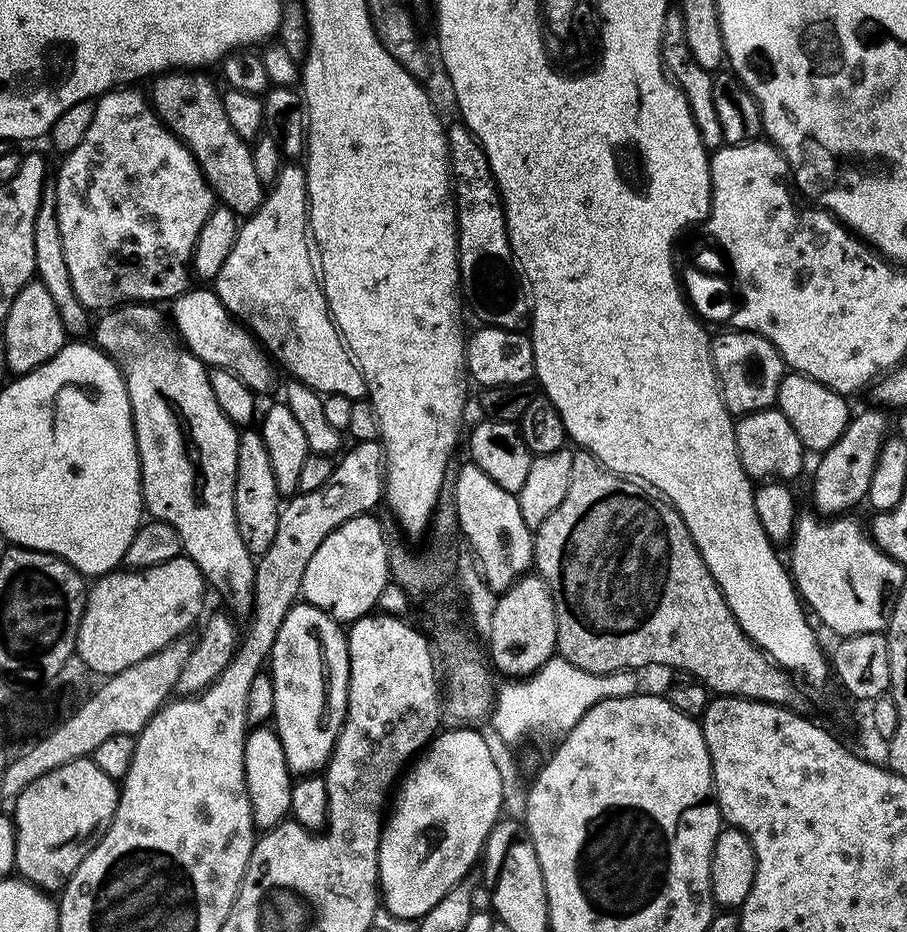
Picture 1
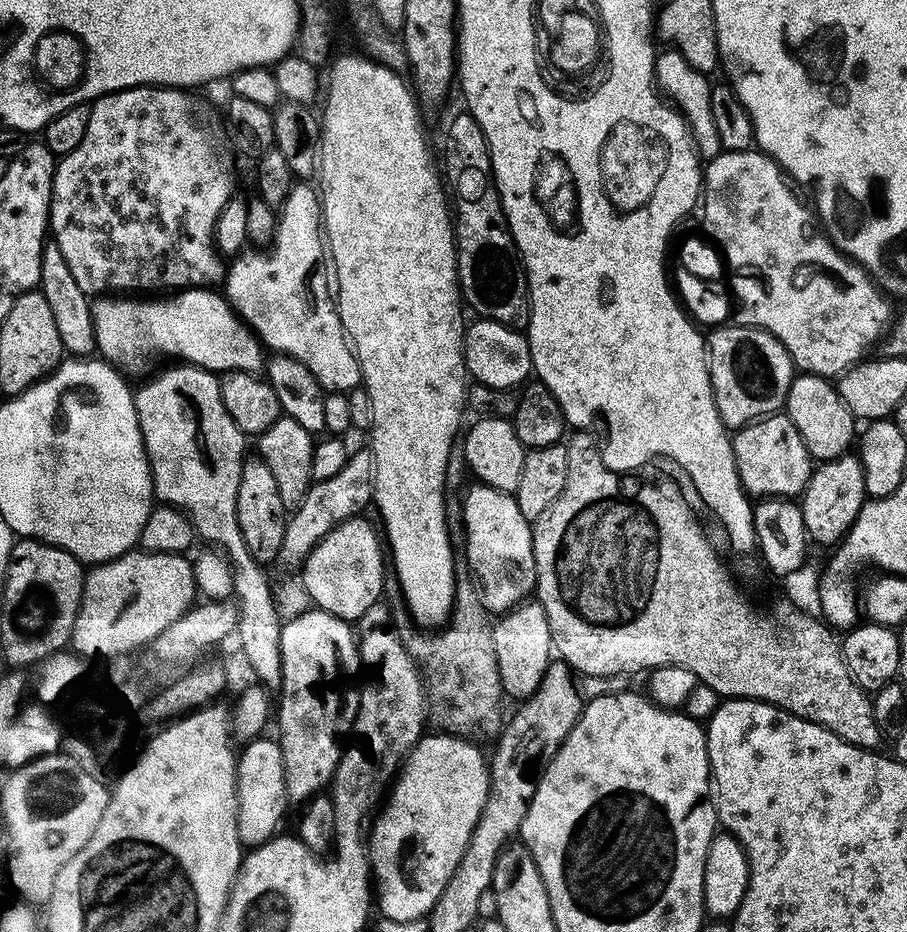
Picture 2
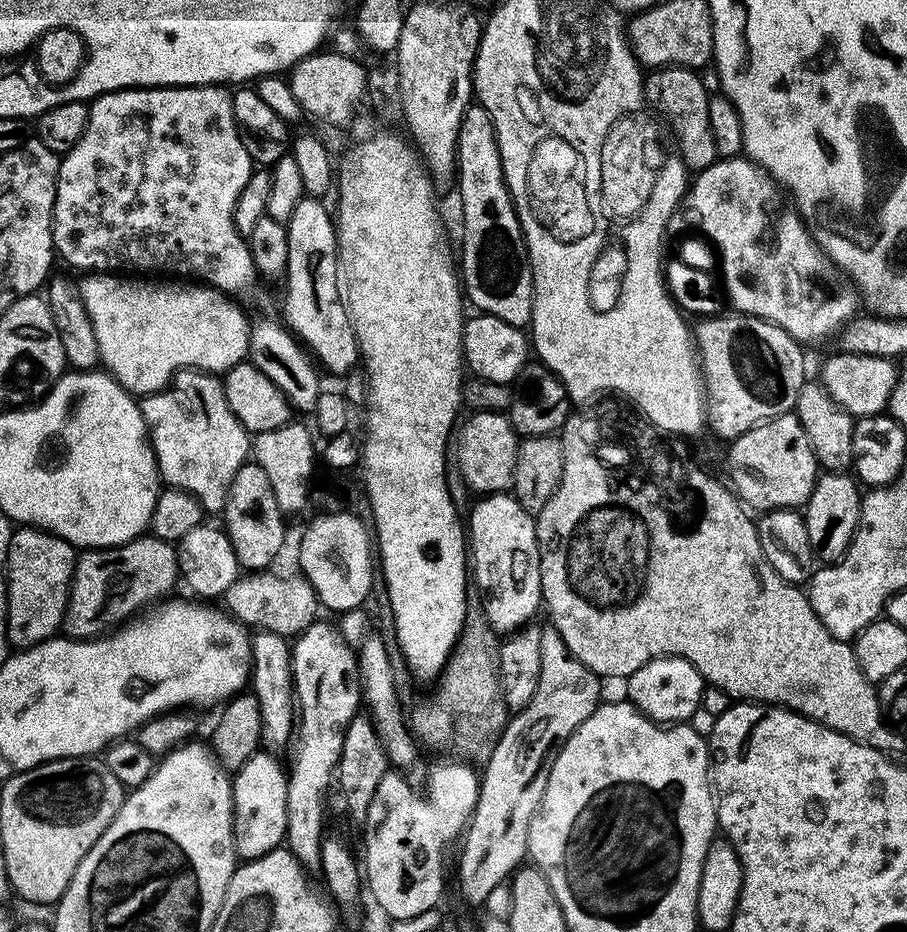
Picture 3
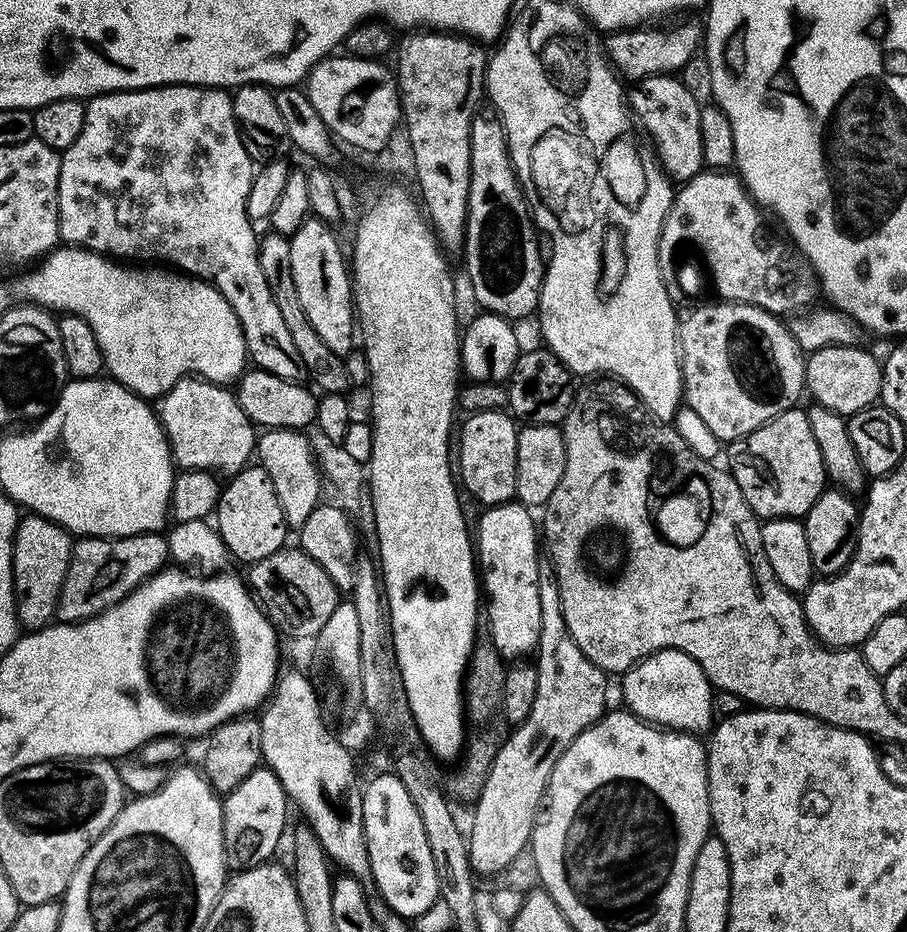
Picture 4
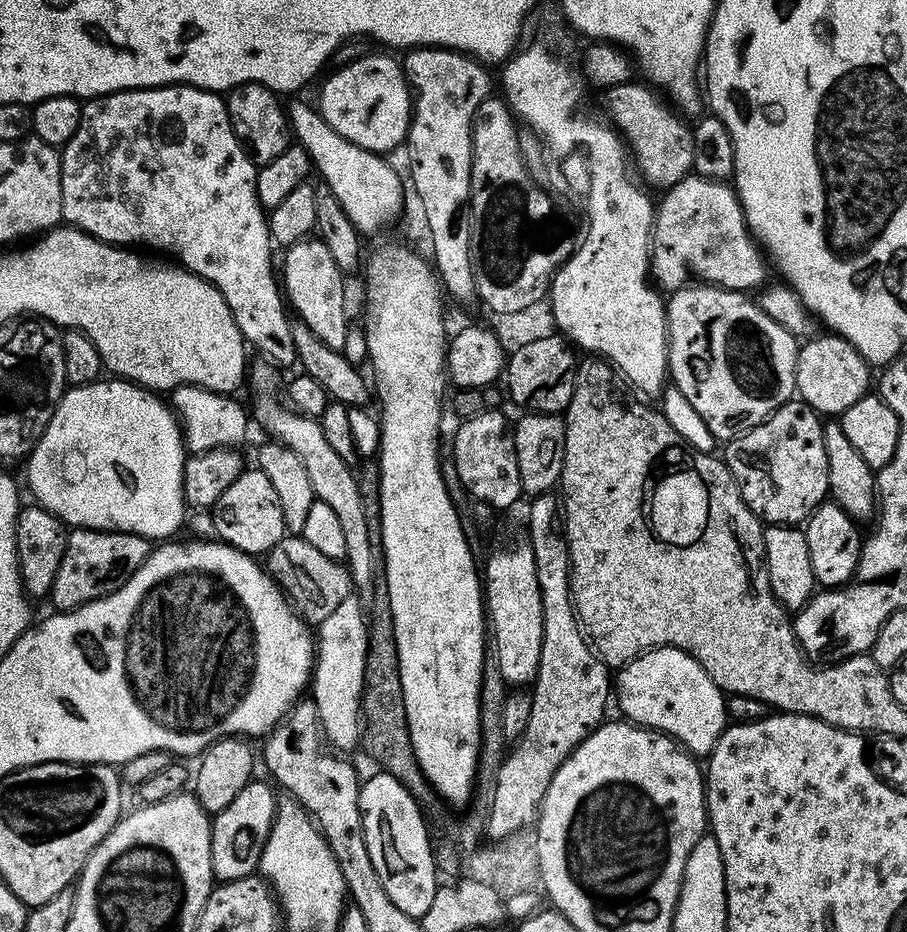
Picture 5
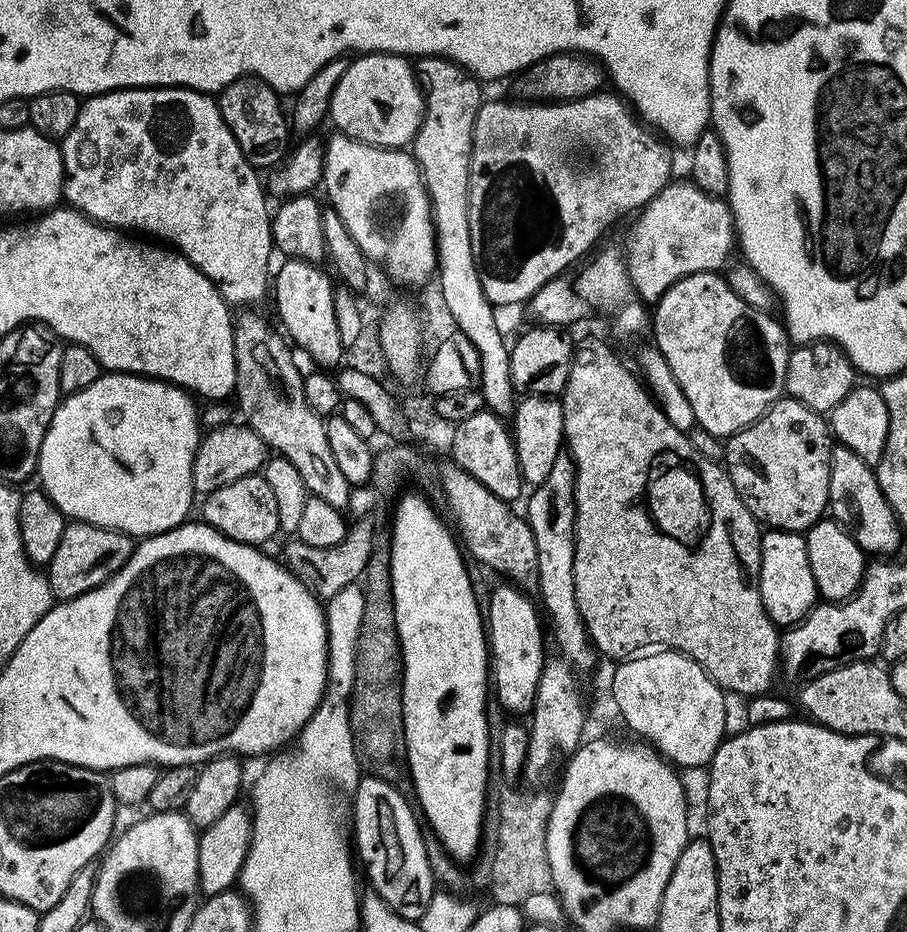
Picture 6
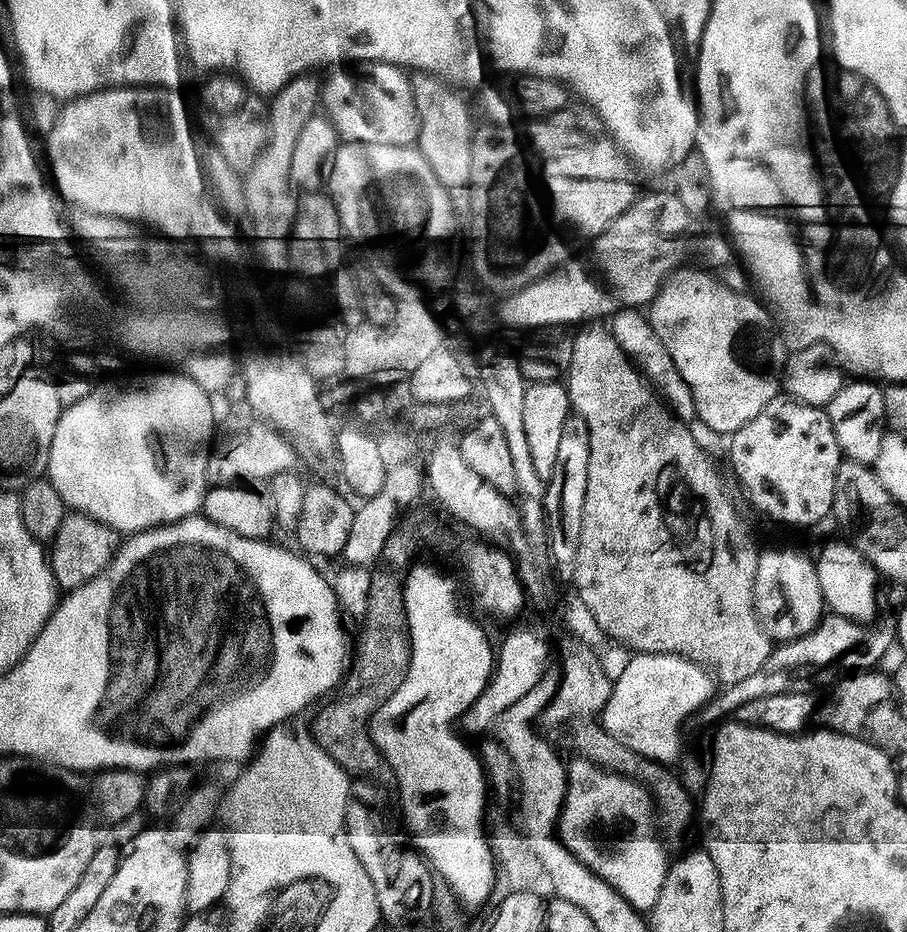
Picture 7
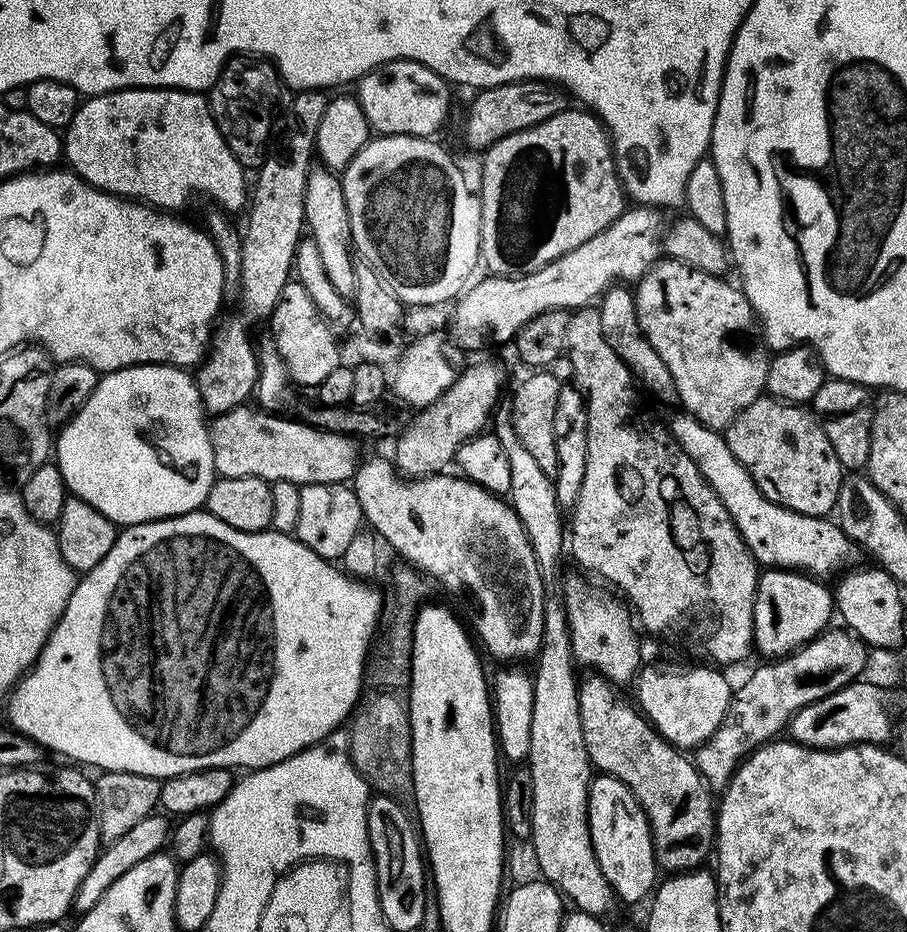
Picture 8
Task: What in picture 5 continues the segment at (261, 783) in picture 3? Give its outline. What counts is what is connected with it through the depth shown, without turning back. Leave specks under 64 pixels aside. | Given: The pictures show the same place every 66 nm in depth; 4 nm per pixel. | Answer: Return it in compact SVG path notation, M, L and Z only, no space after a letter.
M260 778L253 779L251 784L240 791L238 798L226 806L226 810L211 817L210 866L217 881L241 880L259 869L262 850L266 846L266 838L274 819L273 785L268 784L263 784Z

